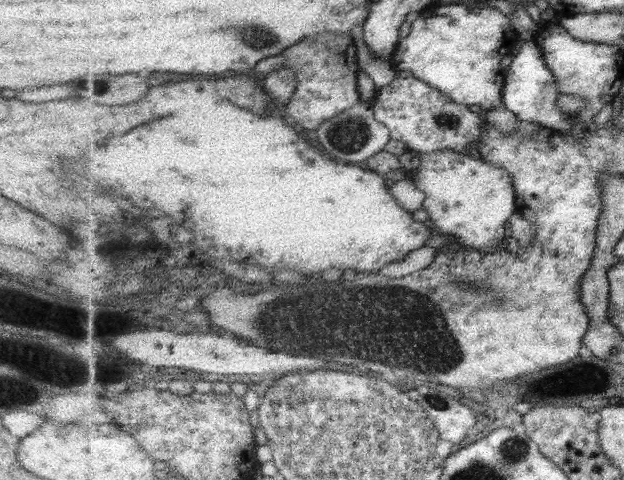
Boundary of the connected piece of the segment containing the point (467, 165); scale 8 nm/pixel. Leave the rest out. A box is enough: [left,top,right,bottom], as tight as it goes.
[407,149,517,255]

